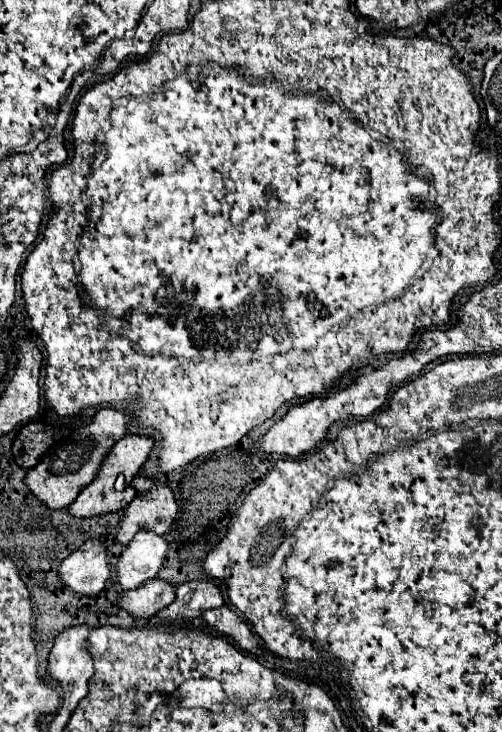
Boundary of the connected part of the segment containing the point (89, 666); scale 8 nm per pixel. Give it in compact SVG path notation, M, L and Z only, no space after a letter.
M75 626L75 628L67 628L63 632L59 632L59 636L55 638L55 644L51 648L49 654L49 676L59 684L61 688L61 708L69 708L69 716L73 714L73 710L77 708L77 704L87 696L87 684L93 676L93 660L87 652L83 652L87 648L87 634L91 632L89 626Z

